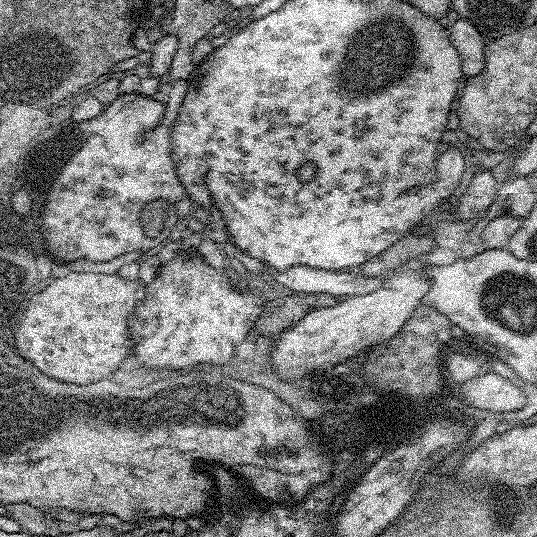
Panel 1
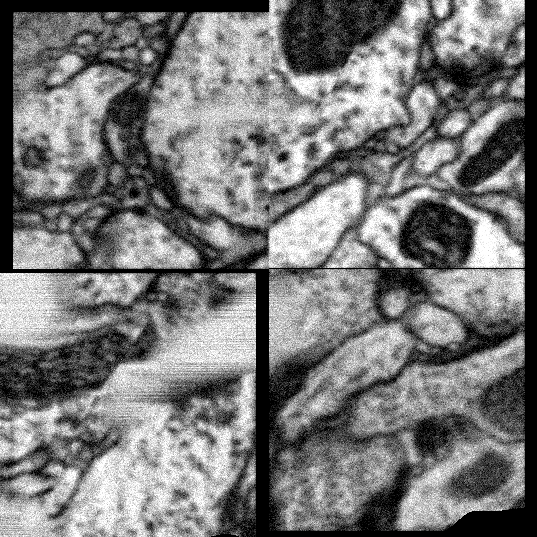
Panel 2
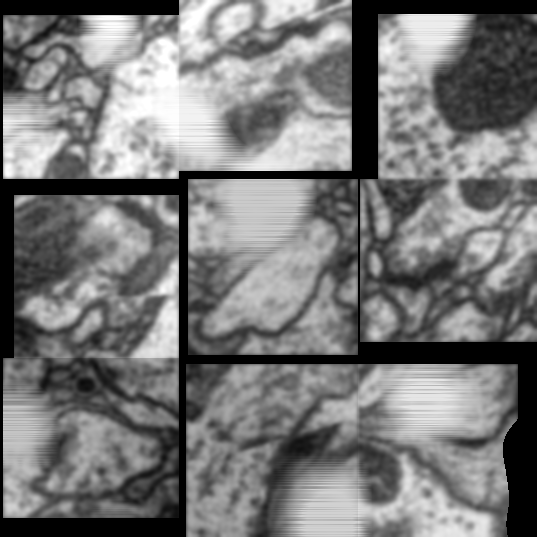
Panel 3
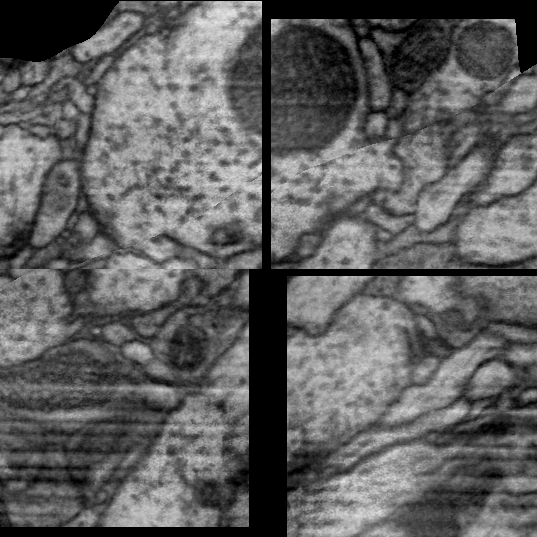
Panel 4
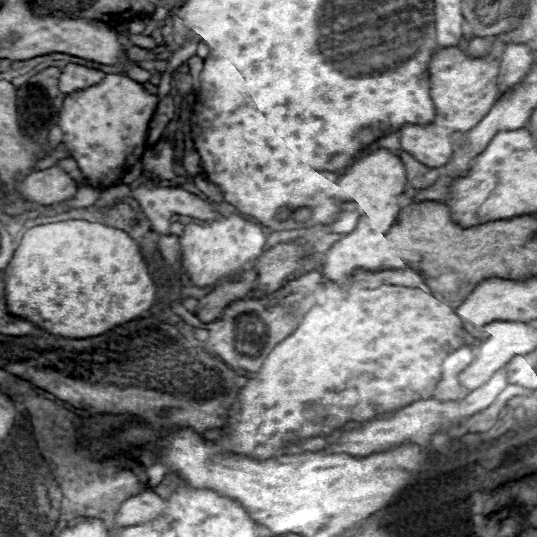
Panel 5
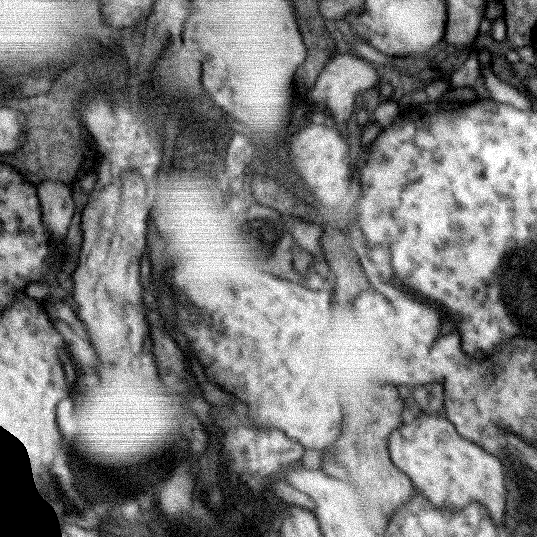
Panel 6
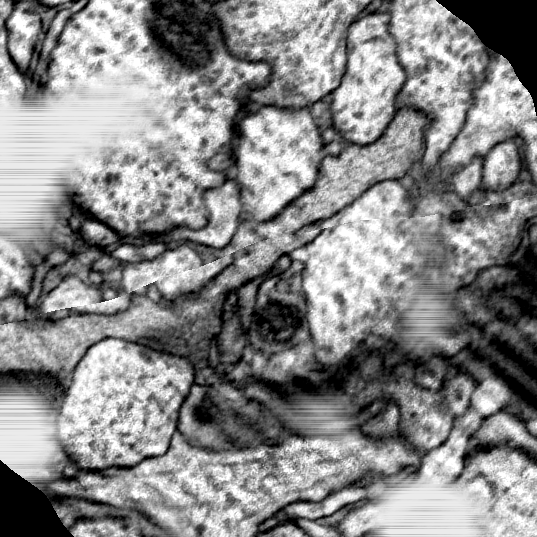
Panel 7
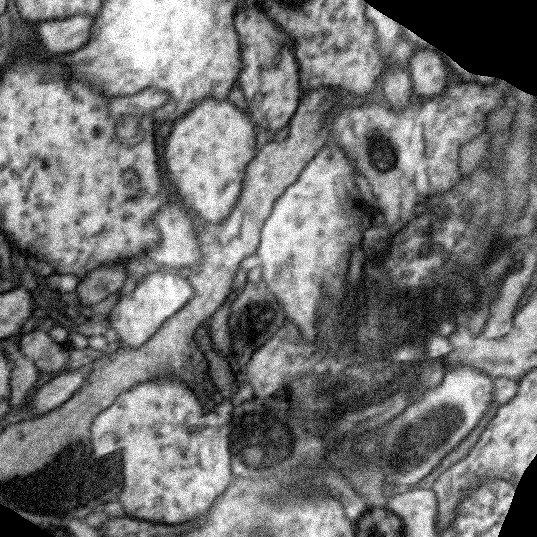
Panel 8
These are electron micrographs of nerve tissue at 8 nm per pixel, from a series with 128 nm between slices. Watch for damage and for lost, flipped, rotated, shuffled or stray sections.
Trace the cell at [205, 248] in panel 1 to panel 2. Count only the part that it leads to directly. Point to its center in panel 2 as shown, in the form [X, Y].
[136, 192]

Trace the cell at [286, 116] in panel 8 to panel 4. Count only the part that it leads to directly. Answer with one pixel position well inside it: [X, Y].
[513, 229]

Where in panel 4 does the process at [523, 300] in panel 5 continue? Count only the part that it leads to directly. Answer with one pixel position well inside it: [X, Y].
[447, 384]

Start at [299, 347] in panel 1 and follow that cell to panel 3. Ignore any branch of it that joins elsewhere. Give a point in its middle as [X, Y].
[274, 291]

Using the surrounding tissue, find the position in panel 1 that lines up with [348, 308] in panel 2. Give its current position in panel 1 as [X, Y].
[428, 381]

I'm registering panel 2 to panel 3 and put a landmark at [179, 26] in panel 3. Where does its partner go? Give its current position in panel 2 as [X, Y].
[402, 330]

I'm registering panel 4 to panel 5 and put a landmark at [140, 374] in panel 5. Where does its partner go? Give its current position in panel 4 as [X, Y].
[80, 397]

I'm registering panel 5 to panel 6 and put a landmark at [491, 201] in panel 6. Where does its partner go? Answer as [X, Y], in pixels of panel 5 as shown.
[279, 52]

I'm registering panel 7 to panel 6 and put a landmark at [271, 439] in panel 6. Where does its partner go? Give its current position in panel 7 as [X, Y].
[454, 236]

